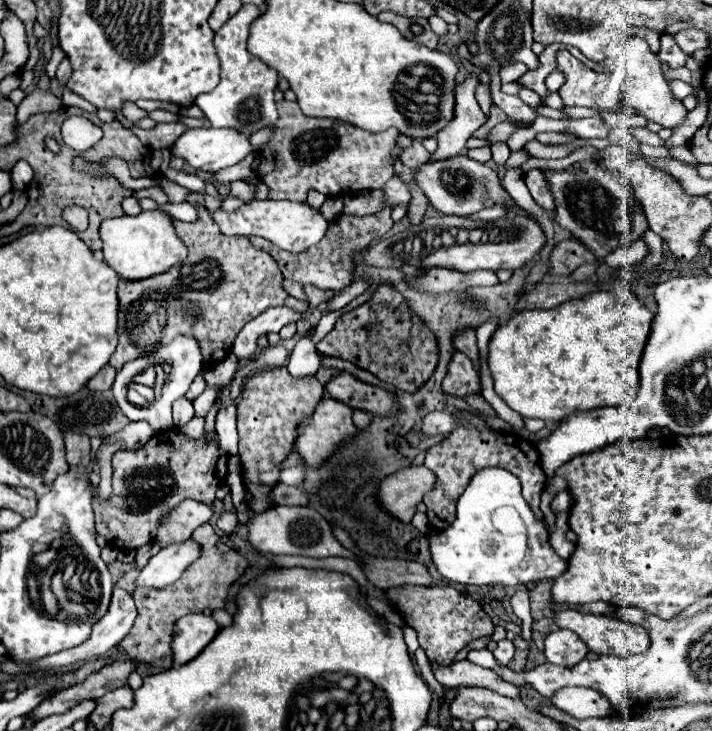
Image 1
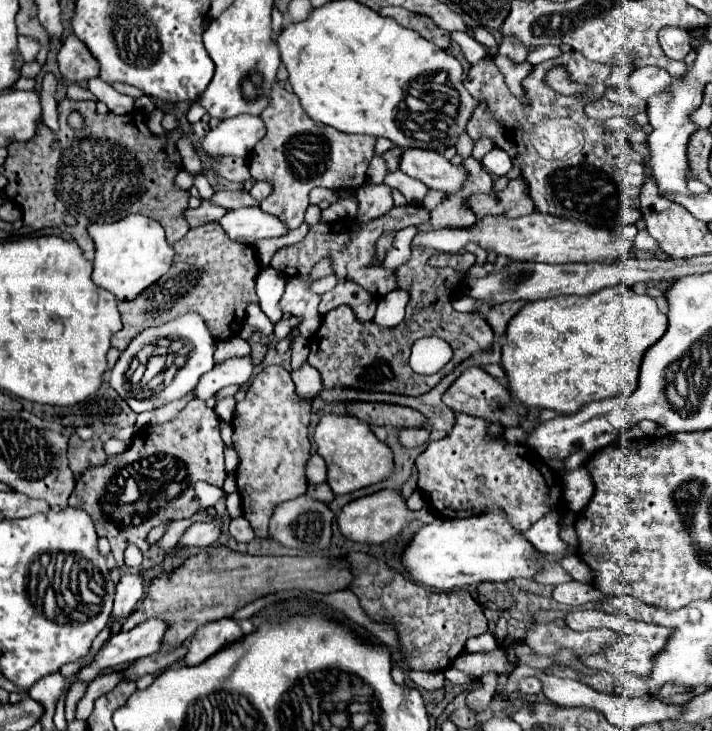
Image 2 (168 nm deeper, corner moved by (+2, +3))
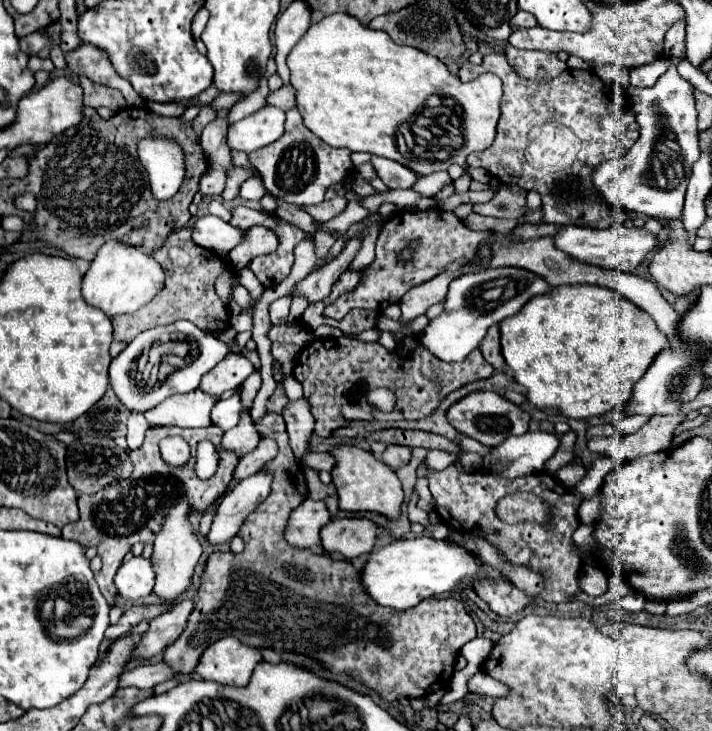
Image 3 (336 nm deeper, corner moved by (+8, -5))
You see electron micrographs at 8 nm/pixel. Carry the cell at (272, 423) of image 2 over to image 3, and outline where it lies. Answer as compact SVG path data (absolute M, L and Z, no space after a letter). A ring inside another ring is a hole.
M266 412L266 414L262 416L260 422L254 422L254 426L256 426L256 430L258 430L258 434L260 434L262 438L272 438L272 440L276 440L276 444L278 444L278 454L276 454L276 458L272 458L270 462L266 462L266 464L262 466L262 470L268 472L268 474L272 476L272 490L270 490L268 498L266 498L262 504L258 504L258 508L256 508L252 514L248 514L248 518L246 518L244 524L240 526L240 532L238 532L238 534L244 538L244 544L246 544L244 552L240 552L240 554L220 554L220 552L214 552L214 554L208 558L206 570L204 570L204 574L202 574L202 584L200 584L200 590L198 590L198 602L196 602L196 606L194 606L194 610L192 610L192 614L190 614L190 618L188 618L188 622L186 622L186 628L184 628L184 632L180 634L180 638L178 638L174 644L170 644L170 646L166 648L162 662L168 664L176 674L180 672L180 676L188 676L188 674L192 672L192 668L196 666L196 658L200 658L200 652L204 652L204 648L208 648L208 644L212 644L212 642L216 642L216 640L220 640L220 638L226 638L226 636L234 636L234 638L238 638L238 640L242 640L244 644L254 646L254 648L294 650L294 652L312 656L312 658L324 662L326 668L330 668L330 670L334 670L334 672L348 672L348 674L356 676L356 678L358 678L360 682L364 682L368 688L380 692L380 696L382 696L388 704L394 702L394 700L398 700L398 696L418 698L418 696L428 696L428 694L432 694L432 692L436 692L436 690L440 690L440 688L446 688L446 686L450 684L450 678L452 678L454 664L456 664L456 658L458 658L458 654L460 654L460 648L462 648L468 640L476 638L476 624L474 624L472 616L464 610L462 602L458 602L458 600L454 600L454 598L428 598L428 600L422 600L418 606L408 608L408 610L394 610L394 608L388 608L388 606L380 606L378 602L372 600L372 596L368 596L368 592L366 592L366 588L364 588L364 584L362 584L362 580L360 580L360 570L354 568L352 562L348 562L348 560L332 560L332 558L326 556L326 554L314 554L312 550L298 550L298 548L292 548L292 546L284 540L282 534L284 534L286 520L288 520L290 512L308 496L306 480L304 480L304 470L302 470L300 462L296 460L296 456L294 456L294 452L292 452L292 448L290 448L290 444L288 444L288 434L286 434L284 418L282 418L280 414L276 414L276 412Z

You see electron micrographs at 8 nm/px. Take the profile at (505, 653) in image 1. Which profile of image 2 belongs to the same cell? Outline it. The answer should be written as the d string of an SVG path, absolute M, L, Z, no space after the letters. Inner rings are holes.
M484 674L482 676L482 686L480 688L474 688L468 692L466 696L466 706L478 714L478 712L484 712L488 706L490 706L490 700L496 692L496 686L498 686L498 674Z

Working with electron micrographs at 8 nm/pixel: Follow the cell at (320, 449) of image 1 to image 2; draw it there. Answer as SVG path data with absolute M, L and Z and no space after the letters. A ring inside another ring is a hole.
M322 416L314 440L318 444L318 454L328 464L328 484L334 494L348 494L354 490L362 490L370 484L378 484L392 476L394 456L392 450L380 442L366 422L360 422L354 416Z

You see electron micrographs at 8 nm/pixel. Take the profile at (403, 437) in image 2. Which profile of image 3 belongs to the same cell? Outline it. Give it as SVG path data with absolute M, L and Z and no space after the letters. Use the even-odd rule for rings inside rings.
M392 444L392 446L386 446L386 450L382 454L382 462L396 470L396 468L408 464L410 456L412 456L412 450L410 448L406 448L406 446L394 446Z

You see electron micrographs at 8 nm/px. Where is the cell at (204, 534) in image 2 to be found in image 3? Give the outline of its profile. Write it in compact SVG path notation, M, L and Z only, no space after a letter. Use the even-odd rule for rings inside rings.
M264 472L252 474L246 480L238 482L234 488L230 488L220 504L216 506L216 516L212 520L212 528L206 536L206 542L216 546L226 540L232 540L232 536L238 534L238 528L242 520L270 494L270 476Z

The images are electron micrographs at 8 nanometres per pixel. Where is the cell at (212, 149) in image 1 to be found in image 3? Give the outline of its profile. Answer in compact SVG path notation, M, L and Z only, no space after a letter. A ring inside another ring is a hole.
M266 106L252 116L234 122L228 126L226 142L230 150L240 152L254 152L262 146L272 144L272 140L278 140L284 130L284 110Z

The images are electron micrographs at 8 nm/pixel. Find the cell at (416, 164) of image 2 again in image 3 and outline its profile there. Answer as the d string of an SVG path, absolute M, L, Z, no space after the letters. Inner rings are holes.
M372 156L370 160L376 168L376 174L384 180L388 188L412 188L412 184L418 180L418 174L410 168L404 168L402 164L396 164L394 160Z

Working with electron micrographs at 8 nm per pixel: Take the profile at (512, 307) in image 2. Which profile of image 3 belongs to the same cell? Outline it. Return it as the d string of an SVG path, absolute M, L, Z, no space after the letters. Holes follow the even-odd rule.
M494 324L492 328L488 328L484 340L480 342L480 352L484 354L484 358L488 362L494 364L496 370L504 370L504 358L502 358L502 352L500 352L500 328L498 324Z

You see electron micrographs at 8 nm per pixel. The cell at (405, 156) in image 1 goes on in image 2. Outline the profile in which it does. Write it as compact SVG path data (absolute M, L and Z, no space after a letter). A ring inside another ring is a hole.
M390 148L388 152L384 152L384 154L380 154L382 158L384 158L384 162L386 162L386 166L388 166L388 172L394 172L394 170L398 170L398 162L400 162L400 154L402 154L402 148Z

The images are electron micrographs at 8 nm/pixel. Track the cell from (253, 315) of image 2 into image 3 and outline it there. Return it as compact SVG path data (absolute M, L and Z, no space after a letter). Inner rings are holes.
M238 286L238 288L232 292L232 296L234 296L236 304L240 306L240 310L242 310L242 312L248 312L248 308L250 308L250 304L252 304L250 292L248 292L244 286Z

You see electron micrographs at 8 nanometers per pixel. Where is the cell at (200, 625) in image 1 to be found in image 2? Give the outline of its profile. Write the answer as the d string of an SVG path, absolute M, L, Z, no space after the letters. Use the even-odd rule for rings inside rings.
M222 618L216 622L208 622L196 630L196 634L188 640L188 654L184 662L190 666L198 666L206 662L210 656L226 648L228 644L234 644L242 640L244 634L240 626L232 618Z

